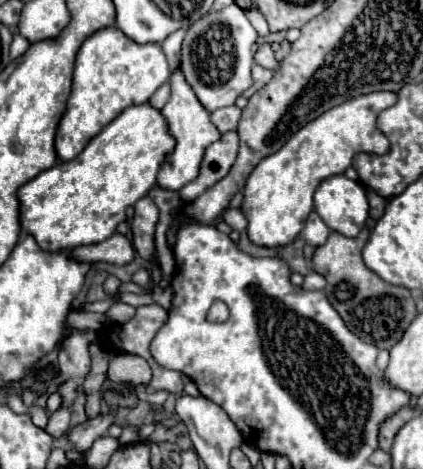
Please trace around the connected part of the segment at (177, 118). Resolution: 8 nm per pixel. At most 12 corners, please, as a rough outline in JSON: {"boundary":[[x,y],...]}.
{"boundary":[[180,68],[162,116],[176,146],[158,186],[180,190],[198,176],[204,150],[222,134]]}

